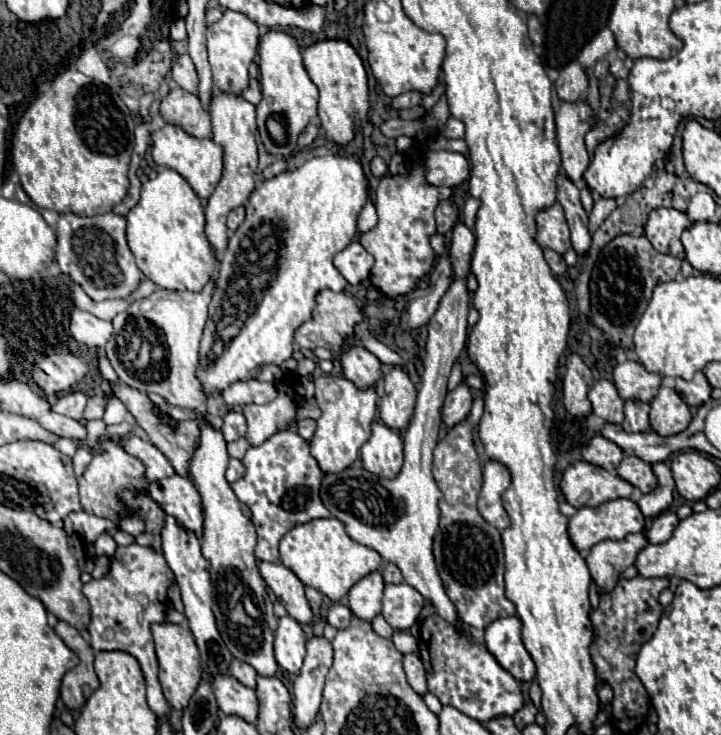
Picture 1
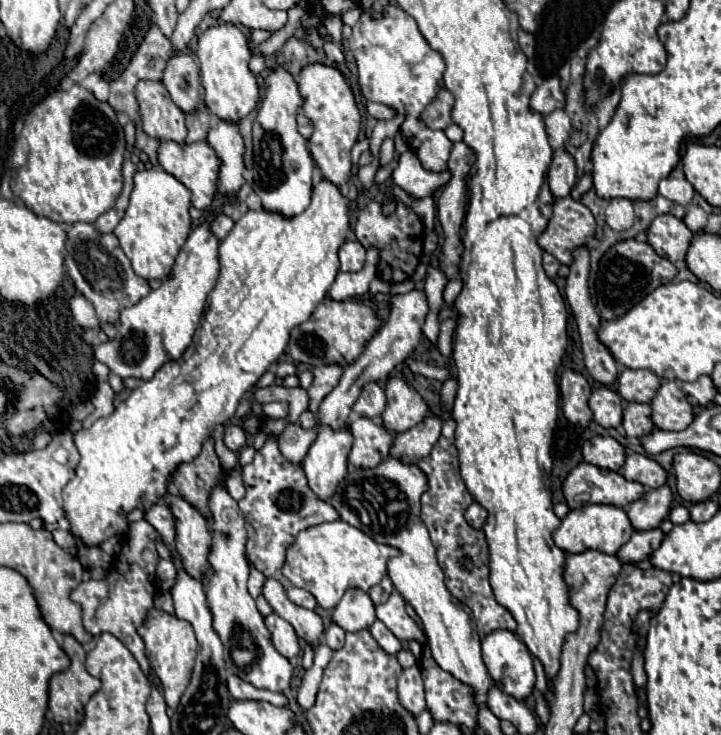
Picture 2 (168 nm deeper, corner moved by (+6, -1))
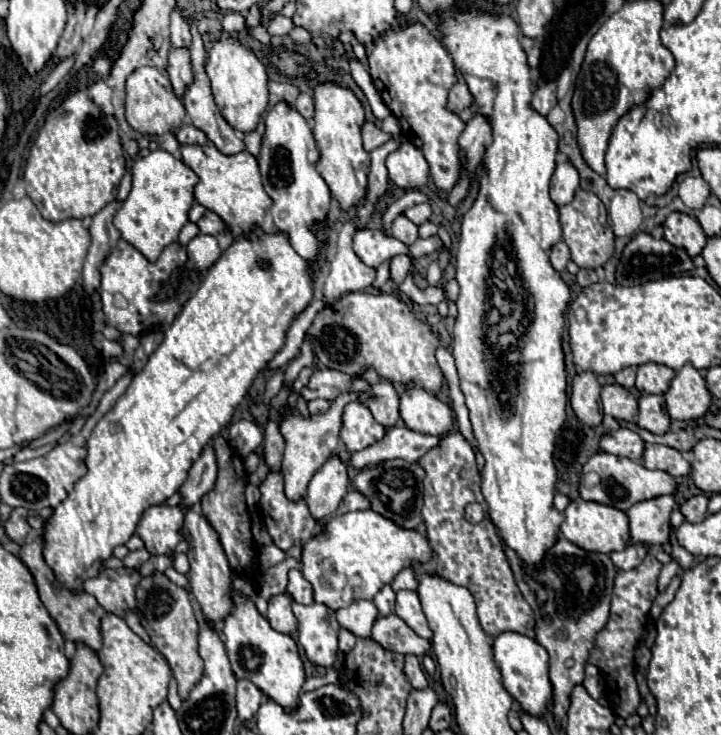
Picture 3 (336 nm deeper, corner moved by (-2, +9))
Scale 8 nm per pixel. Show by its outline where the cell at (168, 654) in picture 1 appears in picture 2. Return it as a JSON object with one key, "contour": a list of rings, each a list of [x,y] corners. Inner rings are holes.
{"contour":[[[152,607],[146,613],[144,623],[138,627],[138,635],[144,639],[146,657],[162,681],[164,699],[166,699],[168,707],[176,709],[182,693],[186,691],[186,687],[190,683],[190,675],[192,675],[194,659],[196,659],[196,637],[192,635],[192,625],[188,621],[178,619],[176,615],[170,615],[166,611]]]}

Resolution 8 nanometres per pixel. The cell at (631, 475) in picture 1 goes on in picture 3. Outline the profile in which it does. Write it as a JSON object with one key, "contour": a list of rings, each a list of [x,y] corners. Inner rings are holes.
{"contour":[[[646,443],[642,465],[646,469],[660,469],[670,473],[672,477],[682,477],[690,473],[690,463],[682,457],[680,451],[666,445],[650,445]]]}

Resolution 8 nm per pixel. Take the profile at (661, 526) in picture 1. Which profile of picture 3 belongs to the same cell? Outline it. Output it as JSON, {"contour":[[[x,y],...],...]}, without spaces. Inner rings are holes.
{"contour":[[[630,543],[630,545],[626,545],[622,551],[612,553],[610,559],[614,561],[614,565],[616,565],[618,569],[626,569],[626,571],[628,571],[628,569],[634,569],[636,565],[640,565],[642,559],[646,557],[646,553],[648,553],[648,545],[644,545],[644,543],[640,543],[640,545]]]}

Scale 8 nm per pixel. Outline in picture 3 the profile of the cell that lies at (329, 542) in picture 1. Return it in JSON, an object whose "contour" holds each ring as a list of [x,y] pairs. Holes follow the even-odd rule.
{"contour":[[[352,511],[330,517],[316,535],[302,545],[302,575],[314,587],[314,601],[340,609],[356,599],[374,599],[386,583],[410,565],[428,563],[432,549],[420,531],[408,531],[374,511]]]}

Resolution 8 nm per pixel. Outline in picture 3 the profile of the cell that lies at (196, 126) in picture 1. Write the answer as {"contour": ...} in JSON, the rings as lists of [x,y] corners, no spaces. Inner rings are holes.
{"contour":[[[144,67],[136,69],[126,81],[126,119],[132,129],[144,135],[162,135],[168,129],[178,129],[186,119],[186,109],[182,99],[174,93],[170,77],[158,69]]]}

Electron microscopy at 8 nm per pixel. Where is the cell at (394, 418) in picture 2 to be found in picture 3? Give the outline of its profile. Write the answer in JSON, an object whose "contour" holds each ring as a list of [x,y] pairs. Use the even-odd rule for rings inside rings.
{"contour":[[[408,387],[400,393],[400,417],[412,431],[436,437],[442,437],[454,425],[452,409],[420,387]]]}

